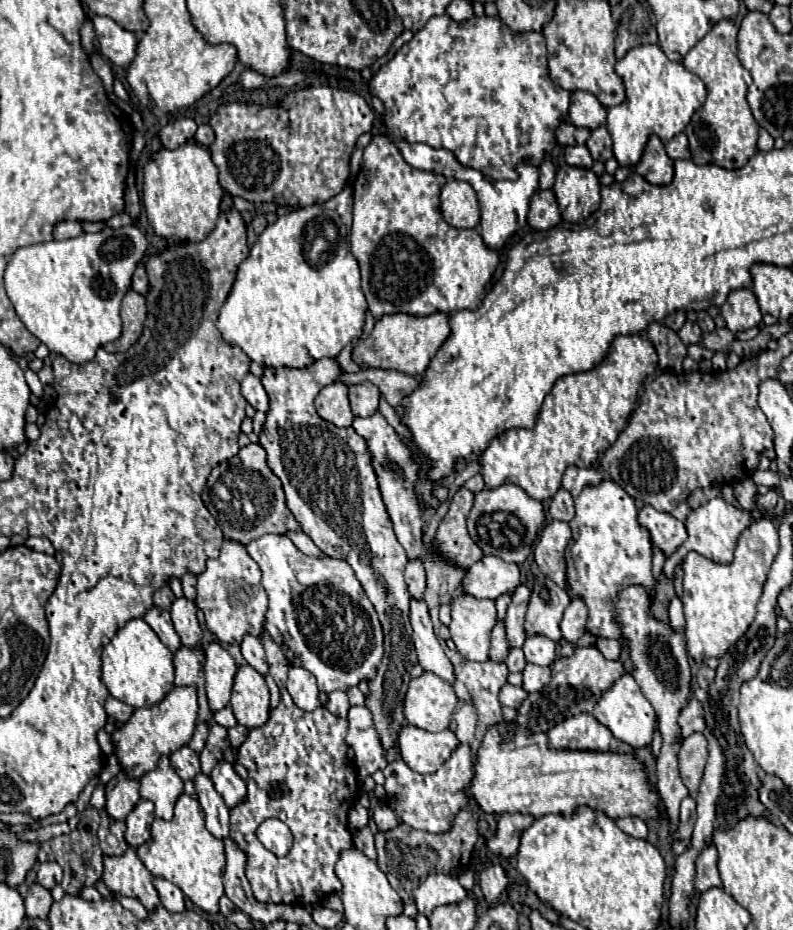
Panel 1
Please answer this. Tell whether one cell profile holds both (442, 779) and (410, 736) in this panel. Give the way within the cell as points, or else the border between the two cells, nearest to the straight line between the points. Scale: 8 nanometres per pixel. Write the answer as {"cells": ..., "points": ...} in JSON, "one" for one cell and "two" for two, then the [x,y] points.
{"cells":"two","points":[[400,757],[402,757],[405,764],[411,770],[424,775],[433,774],[451,757],[451,754],[460,744]]}

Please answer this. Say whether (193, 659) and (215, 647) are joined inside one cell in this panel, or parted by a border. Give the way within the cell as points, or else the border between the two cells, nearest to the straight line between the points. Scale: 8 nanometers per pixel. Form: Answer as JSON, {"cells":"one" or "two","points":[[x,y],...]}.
{"cells":"two","points":[[204,646],[204,675],[206,680],[206,695],[208,698],[210,709],[214,713]]}

